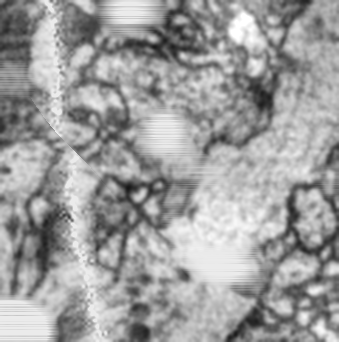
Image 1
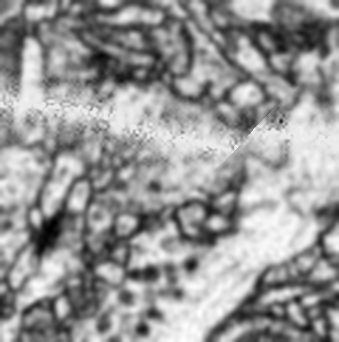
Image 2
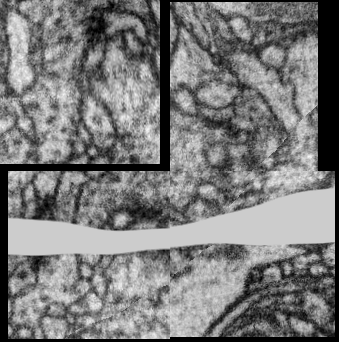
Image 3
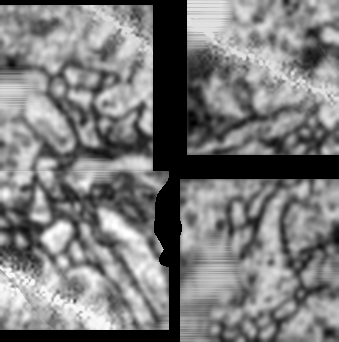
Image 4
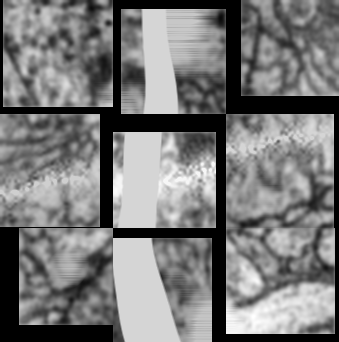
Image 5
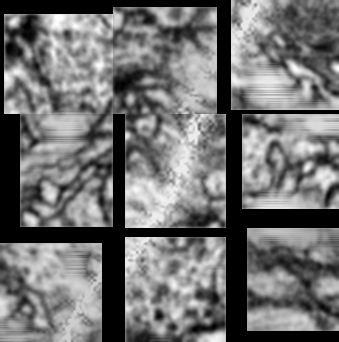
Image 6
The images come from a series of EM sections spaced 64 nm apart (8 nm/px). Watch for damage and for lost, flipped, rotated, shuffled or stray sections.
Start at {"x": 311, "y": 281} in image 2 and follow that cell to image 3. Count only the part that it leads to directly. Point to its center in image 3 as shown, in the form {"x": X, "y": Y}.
{"x": 319, "y": 270}

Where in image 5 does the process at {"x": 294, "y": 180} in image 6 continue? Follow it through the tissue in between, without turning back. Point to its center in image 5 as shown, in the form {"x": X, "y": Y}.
{"x": 268, "y": 227}

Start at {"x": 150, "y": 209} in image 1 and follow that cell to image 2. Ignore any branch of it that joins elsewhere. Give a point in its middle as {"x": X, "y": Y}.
{"x": 191, "y": 216}

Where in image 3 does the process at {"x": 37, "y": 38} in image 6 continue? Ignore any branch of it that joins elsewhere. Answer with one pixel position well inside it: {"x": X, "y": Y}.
{"x": 66, "y": 11}

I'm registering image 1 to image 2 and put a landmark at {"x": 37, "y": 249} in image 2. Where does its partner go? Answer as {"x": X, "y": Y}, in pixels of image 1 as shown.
{"x": 41, "y": 242}

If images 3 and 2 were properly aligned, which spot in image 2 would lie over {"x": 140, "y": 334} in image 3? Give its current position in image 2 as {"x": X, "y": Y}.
{"x": 133, "y": 325}

